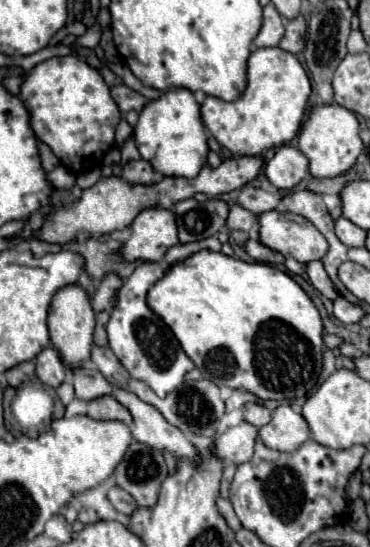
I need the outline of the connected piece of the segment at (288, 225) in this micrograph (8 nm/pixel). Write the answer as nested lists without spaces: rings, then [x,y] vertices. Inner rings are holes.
[[[270,210],[258,216],[258,224],[258,236],[264,246],[284,256],[292,256],[302,264],[320,260],[328,250],[328,242],[320,230],[298,214]]]

